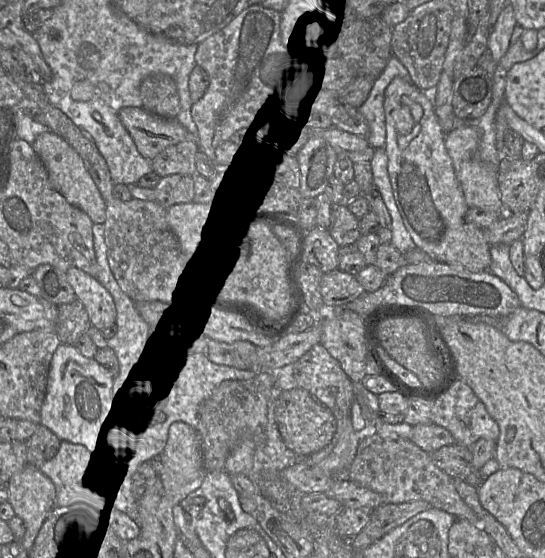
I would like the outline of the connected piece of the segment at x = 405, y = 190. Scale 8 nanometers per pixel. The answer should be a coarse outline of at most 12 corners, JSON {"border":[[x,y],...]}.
{"border":[[384,93],[393,197],[432,260],[489,270],[430,93]]}

